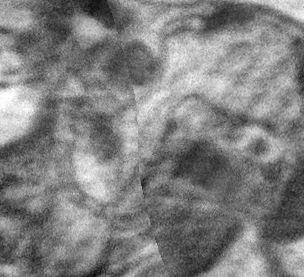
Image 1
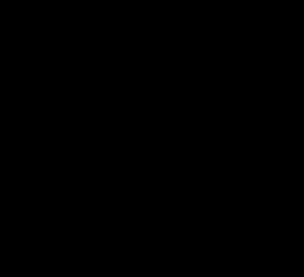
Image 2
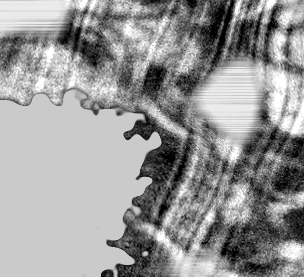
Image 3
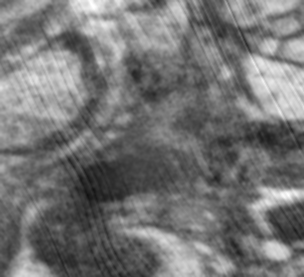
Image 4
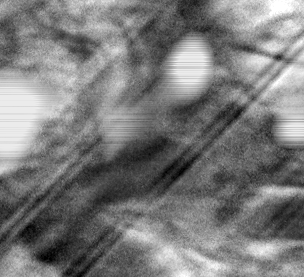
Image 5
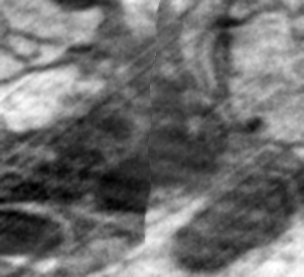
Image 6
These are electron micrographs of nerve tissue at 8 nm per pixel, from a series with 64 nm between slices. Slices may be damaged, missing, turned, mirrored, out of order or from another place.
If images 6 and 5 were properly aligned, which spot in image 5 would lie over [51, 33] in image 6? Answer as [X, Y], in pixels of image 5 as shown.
[249, 17]

